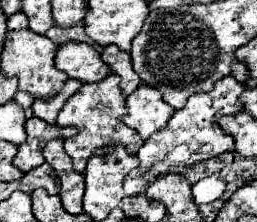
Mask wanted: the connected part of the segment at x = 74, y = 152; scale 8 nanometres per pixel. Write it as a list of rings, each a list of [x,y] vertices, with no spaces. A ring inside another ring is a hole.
[[[110,74],[108,78],[104,78],[102,82],[96,84],[84,84],[60,110],[56,124],[58,126],[76,126],[78,134],[64,140],[64,150],[66,154],[72,158],[74,162],[74,170],[78,174],[84,174],[86,162],[90,156],[94,156],[96,152],[108,152],[110,148],[114,148],[116,144],[122,144],[124,148],[128,148],[130,154],[136,154],[138,148],[144,144],[144,140],[140,138],[140,134],[132,128],[128,128],[120,118],[126,112],[124,106],[124,96],[118,88],[120,84],[120,76]]]

